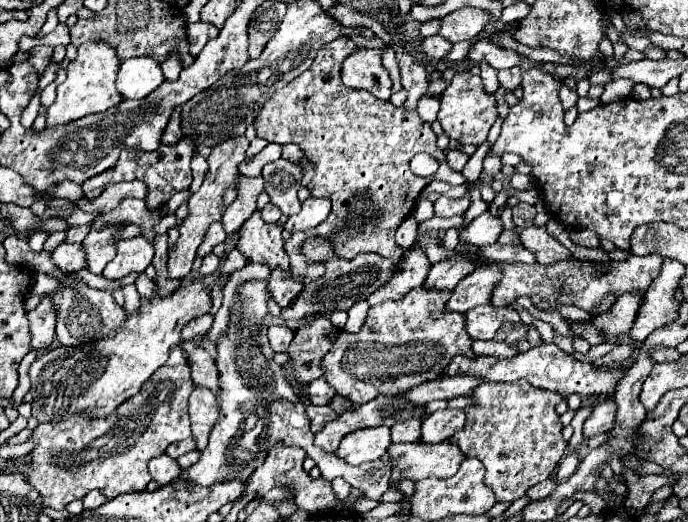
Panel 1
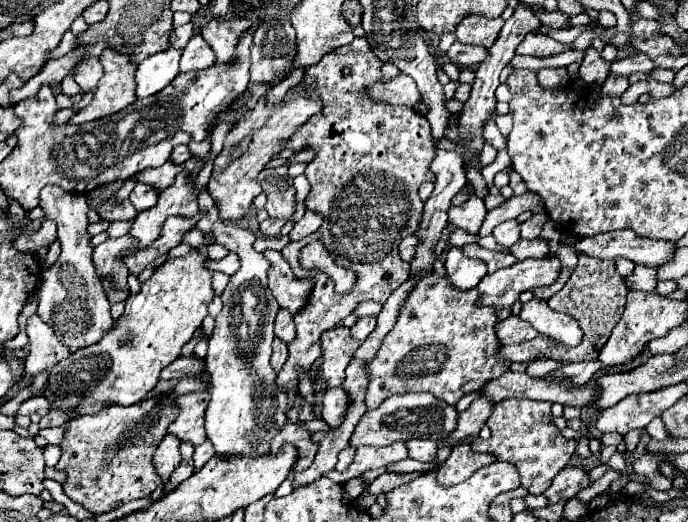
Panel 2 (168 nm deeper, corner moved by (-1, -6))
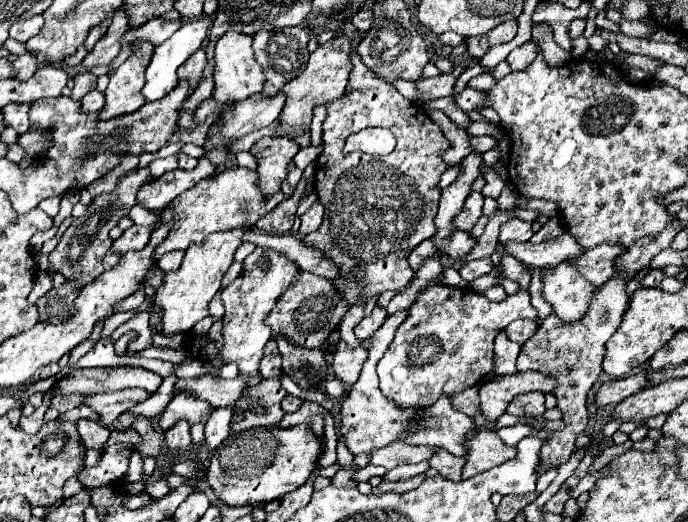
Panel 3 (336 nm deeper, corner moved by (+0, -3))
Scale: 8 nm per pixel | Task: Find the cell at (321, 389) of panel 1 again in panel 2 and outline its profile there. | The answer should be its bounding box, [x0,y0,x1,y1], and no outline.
[322,387,350,427]

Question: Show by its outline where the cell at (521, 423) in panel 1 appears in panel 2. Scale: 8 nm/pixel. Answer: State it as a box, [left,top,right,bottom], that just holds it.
[472,399,576,493]

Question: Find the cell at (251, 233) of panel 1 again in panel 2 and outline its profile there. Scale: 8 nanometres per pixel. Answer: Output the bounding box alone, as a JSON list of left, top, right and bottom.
[264,251,312,315]

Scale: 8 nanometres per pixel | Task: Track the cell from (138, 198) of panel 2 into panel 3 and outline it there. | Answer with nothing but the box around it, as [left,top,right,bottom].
[137,158,215,212]

